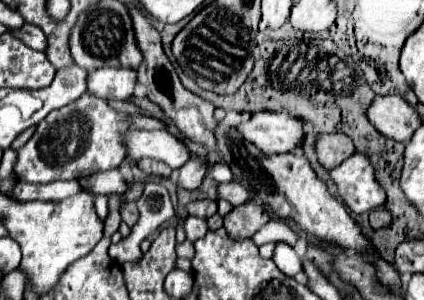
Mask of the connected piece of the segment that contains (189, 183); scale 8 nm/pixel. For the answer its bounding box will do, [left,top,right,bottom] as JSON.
[177,160,205,190]

